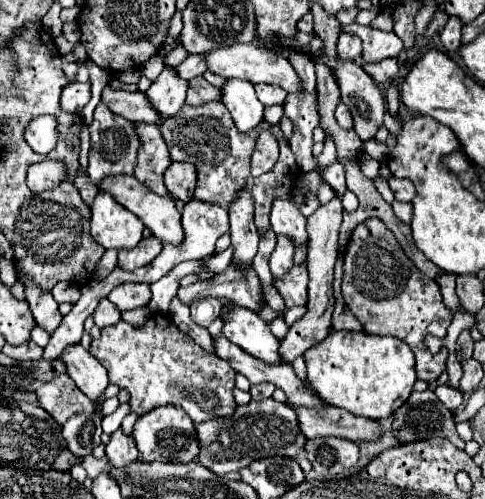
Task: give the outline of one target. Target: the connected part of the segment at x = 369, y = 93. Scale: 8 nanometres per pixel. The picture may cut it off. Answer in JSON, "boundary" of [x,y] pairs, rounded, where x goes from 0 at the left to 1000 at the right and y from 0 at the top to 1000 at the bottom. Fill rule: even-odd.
{"boundary":[[[674,116],[670,128],[695,144],[695,172],[703,180],[703,204],[724,220],[732,240],[732,265],[744,281],[765,281],[777,257],[790,248],[794,200],[765,152],[724,120]]]}

